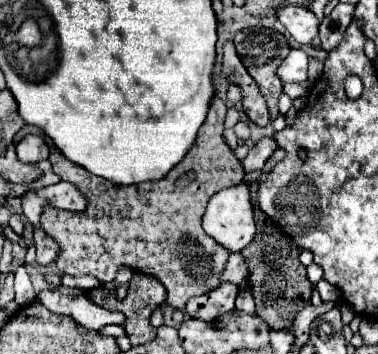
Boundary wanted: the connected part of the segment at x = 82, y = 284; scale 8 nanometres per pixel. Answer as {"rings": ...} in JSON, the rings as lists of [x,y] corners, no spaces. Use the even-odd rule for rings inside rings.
{"rings":[[[62,275],[60,285],[66,285],[66,287],[78,287],[78,289],[92,289],[92,287],[100,285],[100,281],[94,281],[92,277],[70,277],[70,275]]]}

